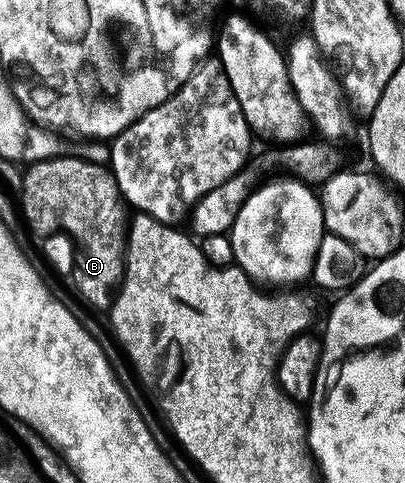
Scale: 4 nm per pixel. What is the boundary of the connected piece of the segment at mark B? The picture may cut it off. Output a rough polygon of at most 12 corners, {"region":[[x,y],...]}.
{"region":[[69,154],[23,169],[39,255],[89,309],[124,278],[126,201]]}

